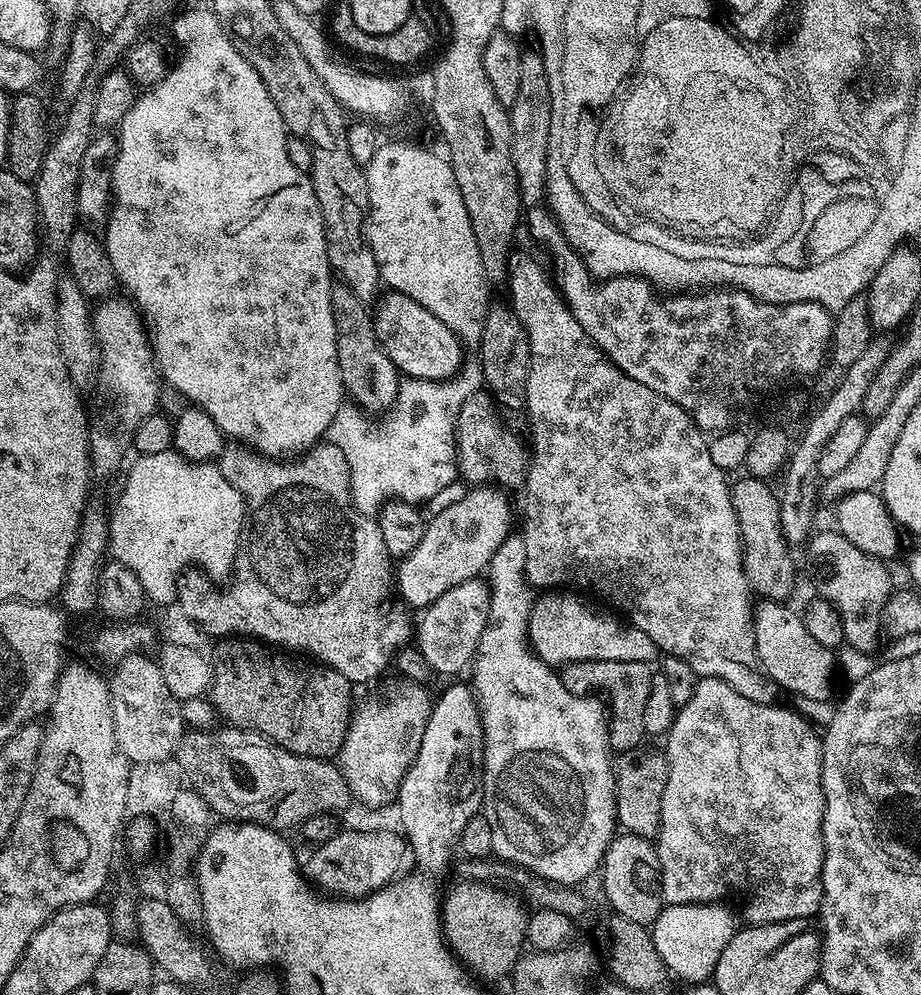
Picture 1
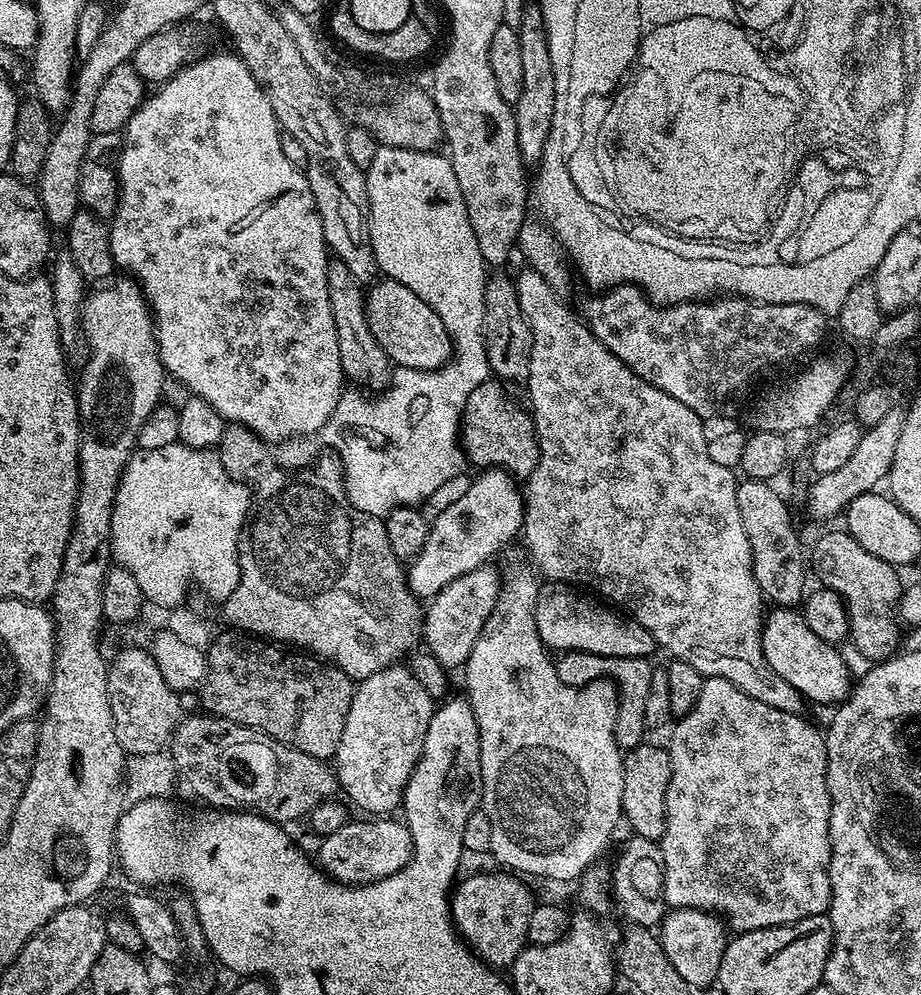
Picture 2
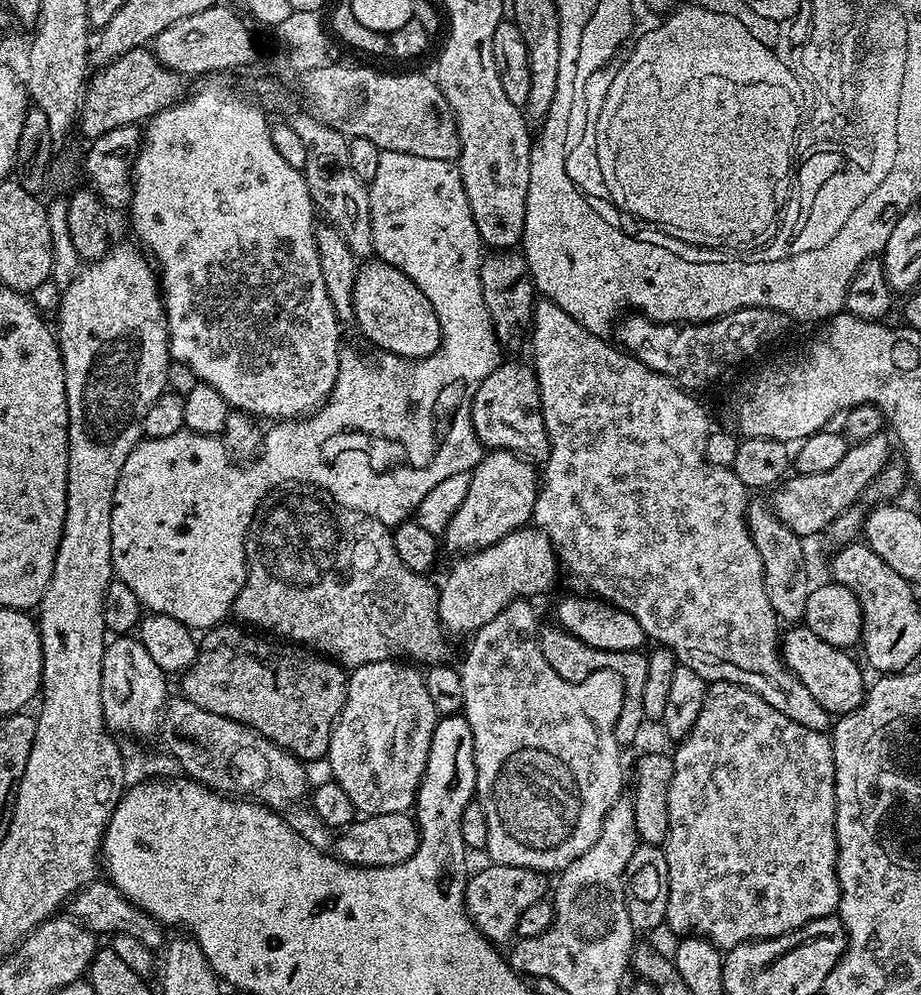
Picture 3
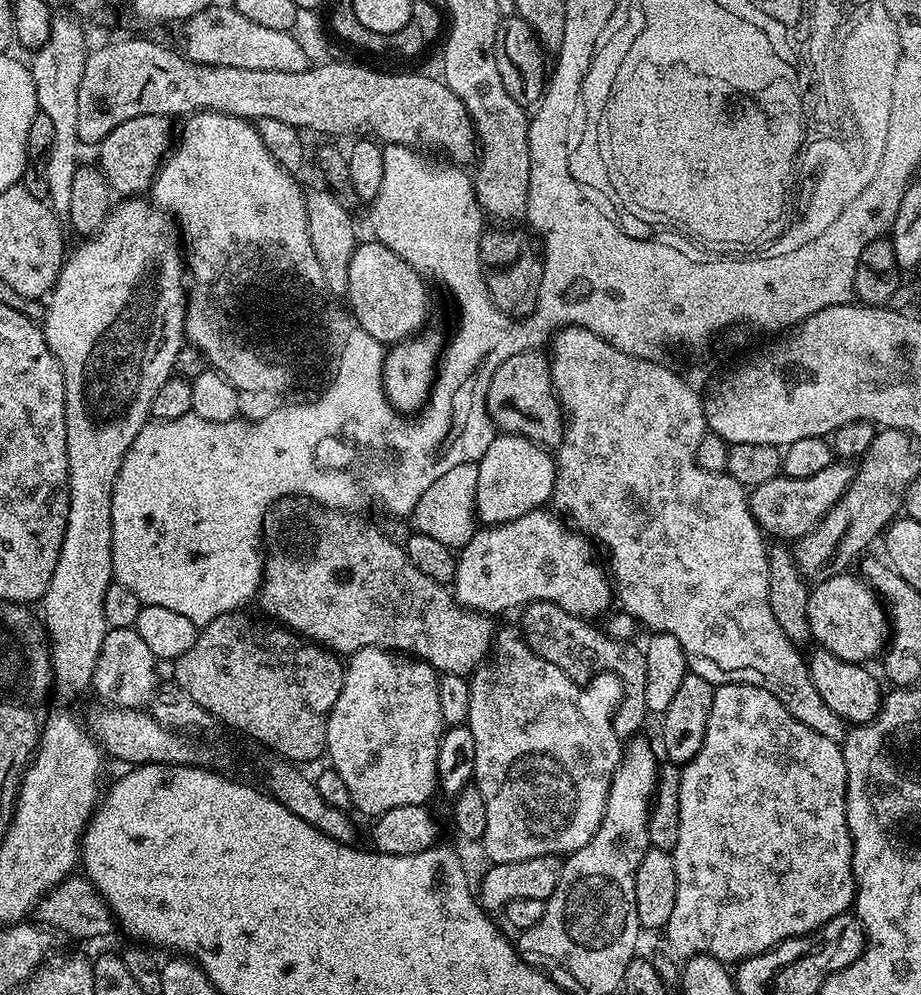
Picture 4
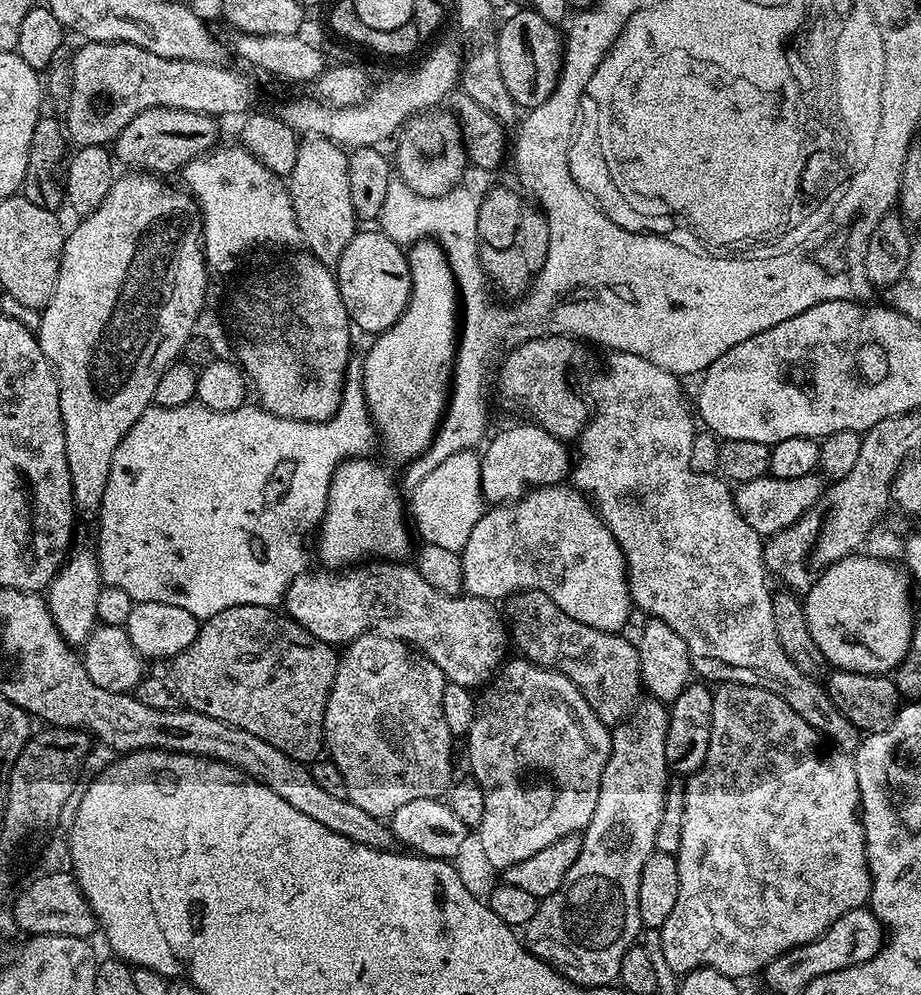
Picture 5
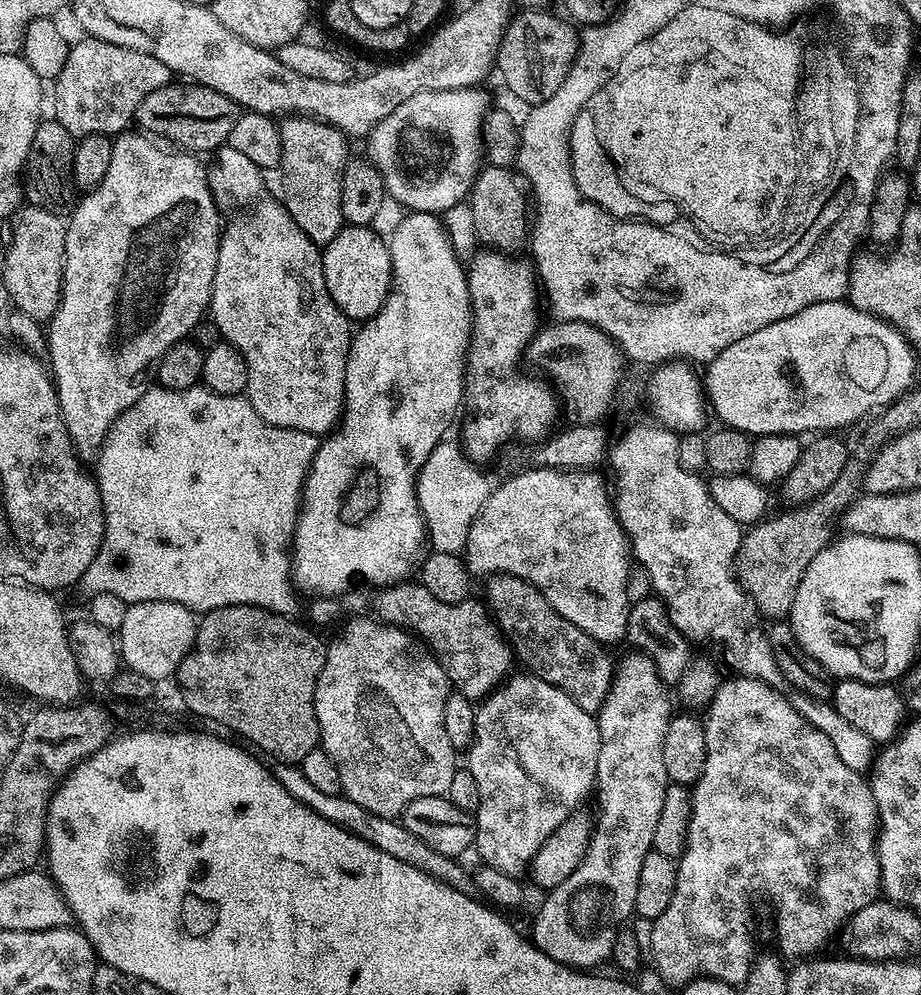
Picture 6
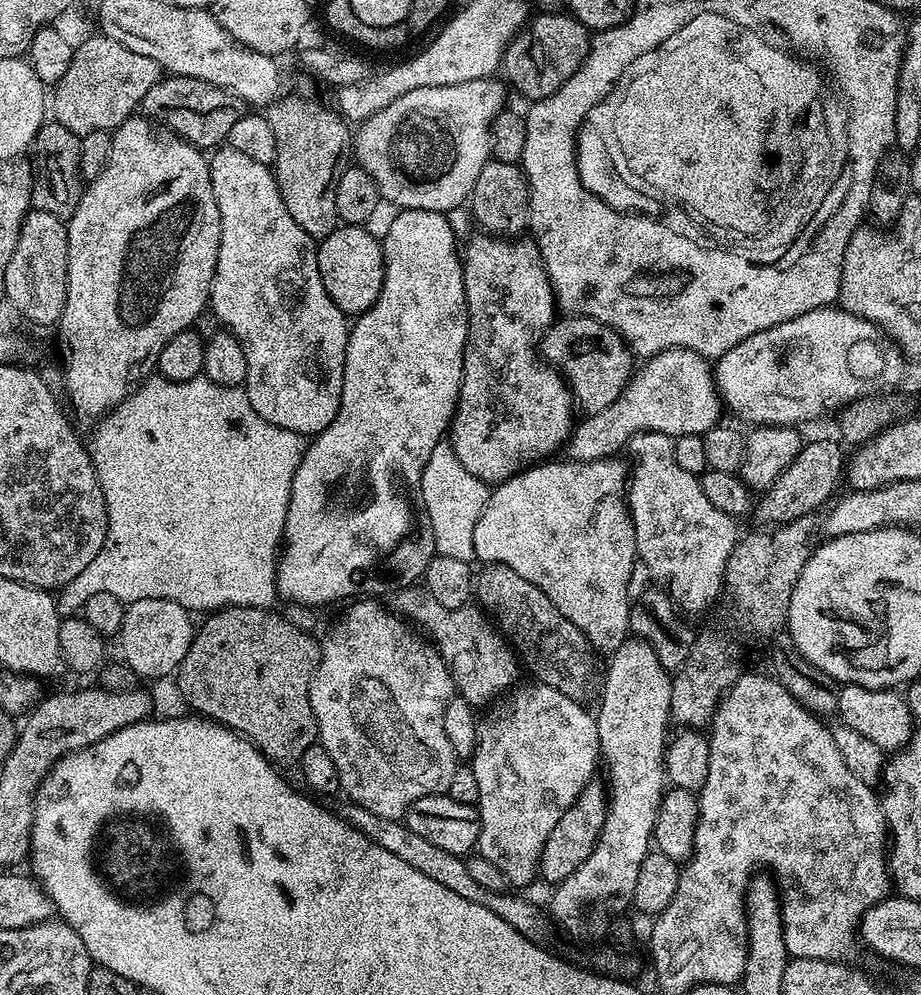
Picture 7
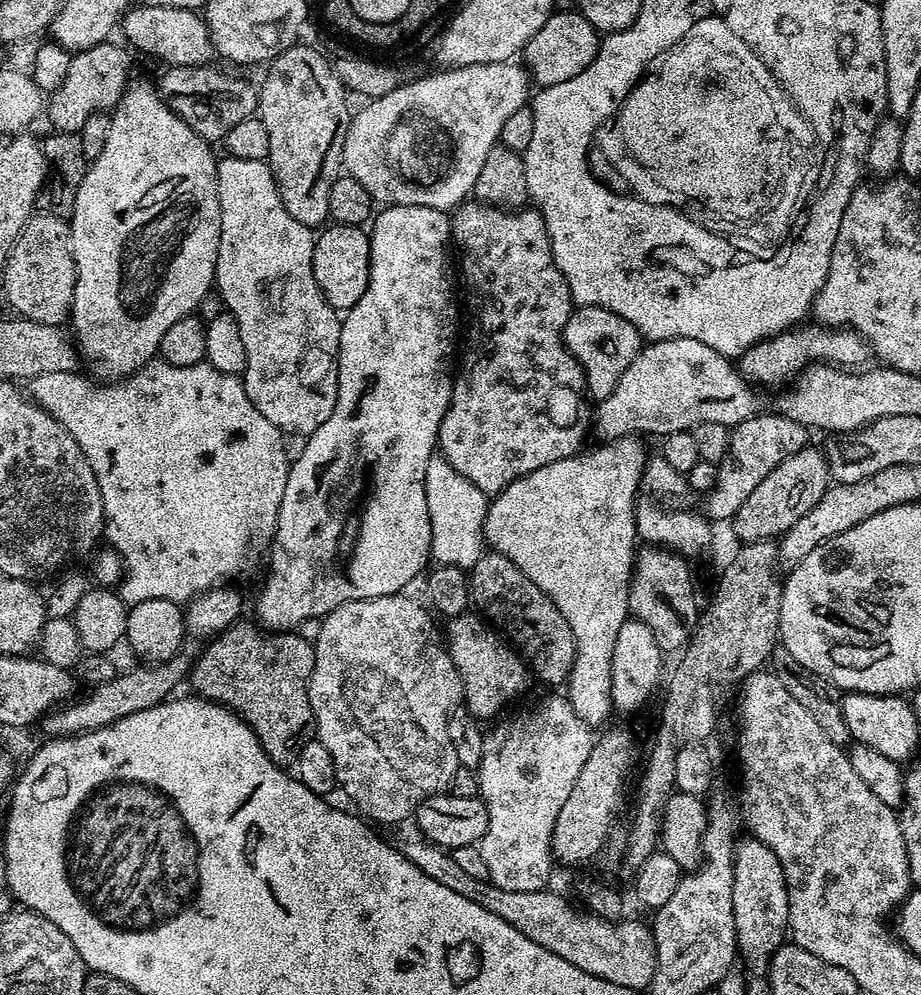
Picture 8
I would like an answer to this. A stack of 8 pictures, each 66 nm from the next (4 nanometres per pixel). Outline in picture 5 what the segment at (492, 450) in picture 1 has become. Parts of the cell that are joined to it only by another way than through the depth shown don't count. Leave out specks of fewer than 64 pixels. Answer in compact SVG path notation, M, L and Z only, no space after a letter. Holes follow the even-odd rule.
M547 336L522 342L499 361L500 392L516 408L524 408L525 417L565 442L583 434L590 415L585 397L568 385L568 367L576 360L581 345L571 336Z

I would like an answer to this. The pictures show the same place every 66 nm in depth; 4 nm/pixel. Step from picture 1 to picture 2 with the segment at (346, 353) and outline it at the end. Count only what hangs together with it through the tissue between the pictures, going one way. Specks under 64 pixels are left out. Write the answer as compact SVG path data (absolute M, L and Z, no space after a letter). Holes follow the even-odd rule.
M335 258L328 261L328 293L330 314L334 314L334 334L338 334L338 354L345 377L351 383L352 380L356 383L353 385L369 393L383 393L389 387L394 371L393 365L382 350L382 346L378 346L378 338L374 338L370 330L370 322L366 314L365 289L350 274L350 270L346 270L343 262Z

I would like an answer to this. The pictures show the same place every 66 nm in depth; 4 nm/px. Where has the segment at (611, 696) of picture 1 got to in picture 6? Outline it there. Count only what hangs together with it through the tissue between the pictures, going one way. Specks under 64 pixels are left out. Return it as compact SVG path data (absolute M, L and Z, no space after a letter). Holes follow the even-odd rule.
M498 575L489 579L487 584L486 603L493 620L496 621L500 631L512 645L515 659L519 663L521 660L528 667L525 669L531 675L558 686L563 692L569 692L574 698L574 702L578 702L578 706L582 706L582 710L593 714L599 713L608 698L608 692L612 689L612 681L618 669L617 661L612 661L612 656L608 653L611 651L599 640L586 634L586 630L582 630L578 626L574 626L574 622L562 618L562 614L558 614L558 610L554 610L554 606L550 606L550 602L540 593L540 589L534 587L530 581L523 580L521 576Z

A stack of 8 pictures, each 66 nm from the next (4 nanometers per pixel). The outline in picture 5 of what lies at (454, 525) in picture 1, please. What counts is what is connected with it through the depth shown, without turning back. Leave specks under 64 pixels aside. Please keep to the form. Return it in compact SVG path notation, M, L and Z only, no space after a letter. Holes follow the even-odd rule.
M524 423L502 429L483 445L484 452L479 453L482 494L489 505L511 504L531 489L562 484L569 479L574 467L573 453L572 456L568 453L569 445L539 424Z

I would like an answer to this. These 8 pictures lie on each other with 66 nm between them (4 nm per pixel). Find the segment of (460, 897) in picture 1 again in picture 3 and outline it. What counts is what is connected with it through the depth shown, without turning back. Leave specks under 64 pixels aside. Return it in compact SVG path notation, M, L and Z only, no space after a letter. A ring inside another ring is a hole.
M491 862L485 865L485 868L480 868L477 872L475 869L469 875L468 885L464 891L464 905L476 929L493 944L504 946L504 943L507 945L516 936L516 923L522 910L534 906L534 902L549 895L550 880L545 873L522 866L506 866Z

